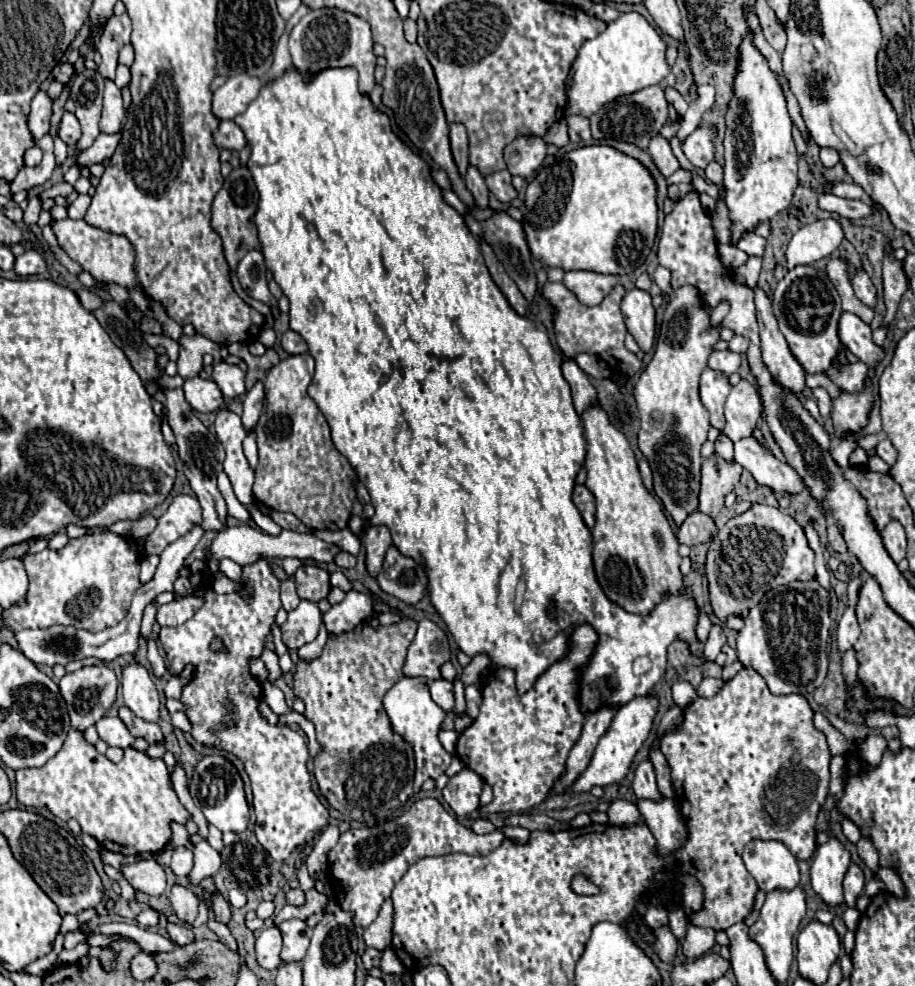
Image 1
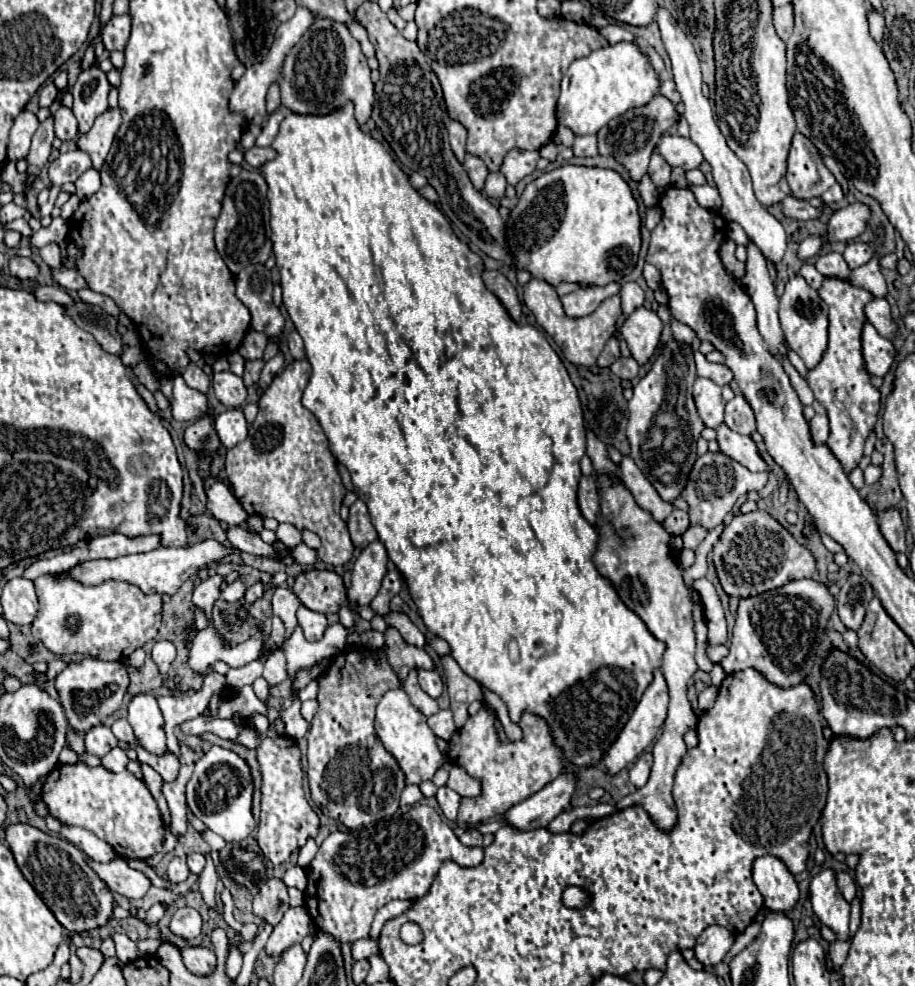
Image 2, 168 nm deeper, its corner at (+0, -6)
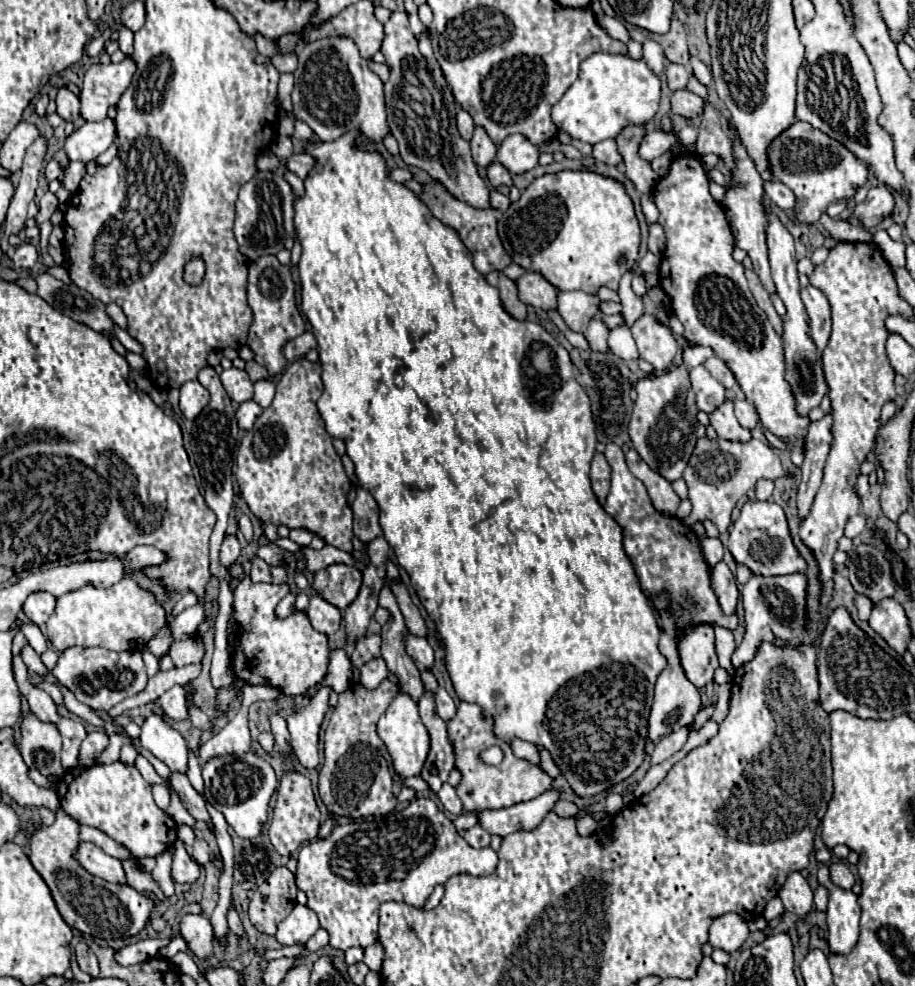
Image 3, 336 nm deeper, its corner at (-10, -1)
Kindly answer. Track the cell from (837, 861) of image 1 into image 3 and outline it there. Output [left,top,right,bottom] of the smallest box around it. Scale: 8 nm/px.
[817,865,861,953]

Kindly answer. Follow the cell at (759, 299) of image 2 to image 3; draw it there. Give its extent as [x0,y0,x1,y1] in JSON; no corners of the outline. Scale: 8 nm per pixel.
[725,139,775,295]

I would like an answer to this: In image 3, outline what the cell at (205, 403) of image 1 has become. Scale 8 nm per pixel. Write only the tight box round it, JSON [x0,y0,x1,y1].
[179,381,211,419]

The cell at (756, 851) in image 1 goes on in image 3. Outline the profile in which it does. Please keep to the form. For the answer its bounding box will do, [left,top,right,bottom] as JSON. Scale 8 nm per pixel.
[779,871,813,917]

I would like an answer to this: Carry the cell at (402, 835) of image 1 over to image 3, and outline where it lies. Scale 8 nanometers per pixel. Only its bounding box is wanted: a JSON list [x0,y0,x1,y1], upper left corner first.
[297,799,497,949]

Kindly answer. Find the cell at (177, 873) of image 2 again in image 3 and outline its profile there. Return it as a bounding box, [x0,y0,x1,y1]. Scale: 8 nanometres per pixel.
[171,839,201,883]

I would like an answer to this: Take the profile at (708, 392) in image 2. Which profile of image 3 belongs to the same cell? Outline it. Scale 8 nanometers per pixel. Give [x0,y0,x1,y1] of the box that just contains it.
[691,365,727,413]

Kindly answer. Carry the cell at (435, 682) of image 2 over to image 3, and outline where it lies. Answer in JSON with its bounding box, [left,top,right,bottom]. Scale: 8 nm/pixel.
[405,635,435,671]

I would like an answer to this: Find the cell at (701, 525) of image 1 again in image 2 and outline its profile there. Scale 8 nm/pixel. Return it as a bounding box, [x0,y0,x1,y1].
[663,510,689,536]

